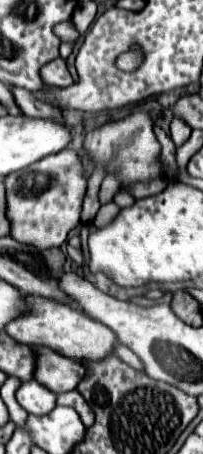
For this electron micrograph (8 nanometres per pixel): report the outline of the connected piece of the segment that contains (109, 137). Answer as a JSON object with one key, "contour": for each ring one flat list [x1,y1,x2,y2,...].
{"contour":[[138,110,138,112,132,112,130,116,126,116,122,120,114,120,114,122,104,124,102,128,96,128,96,130,88,132,88,136,86,136,86,150,94,156,94,162,96,164,104,162,108,172,118,170,118,178,122,182,122,190,114,196,114,202,120,208,126,208,126,206,134,204,134,198,124,190,126,182,150,180,150,178,156,178,156,176,164,174,162,166,158,164,160,144,158,144,156,136,154,136,152,128,154,128,154,122,152,122,150,112]]}

